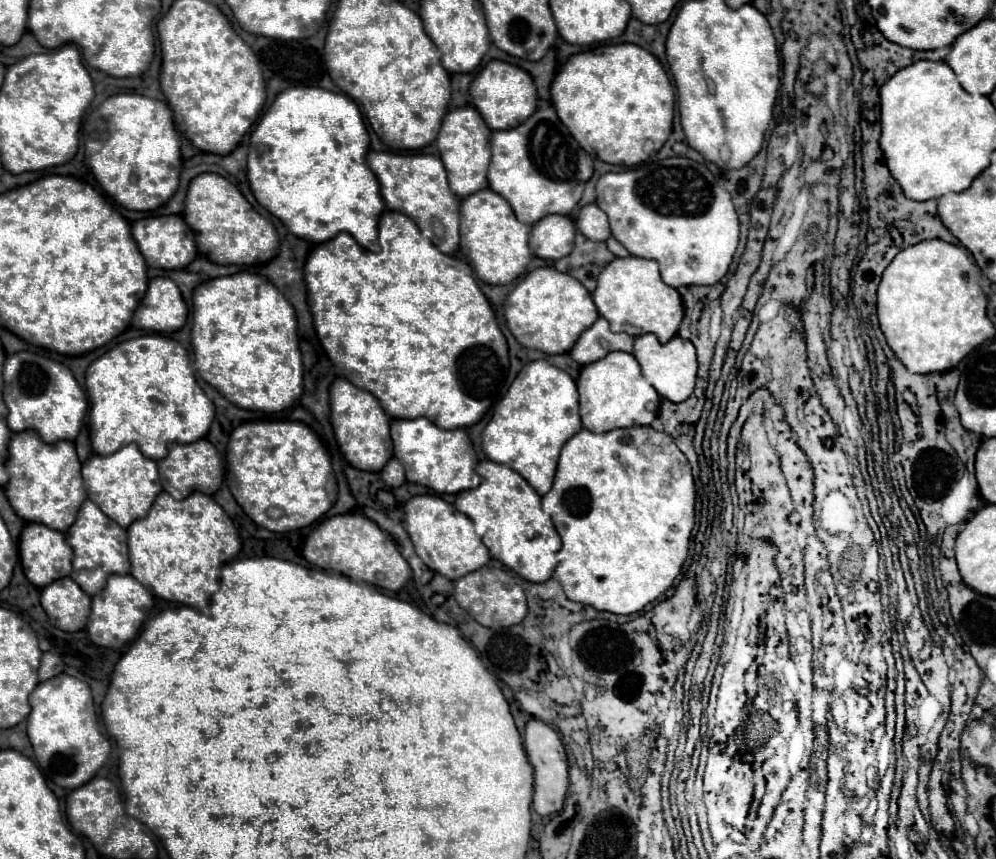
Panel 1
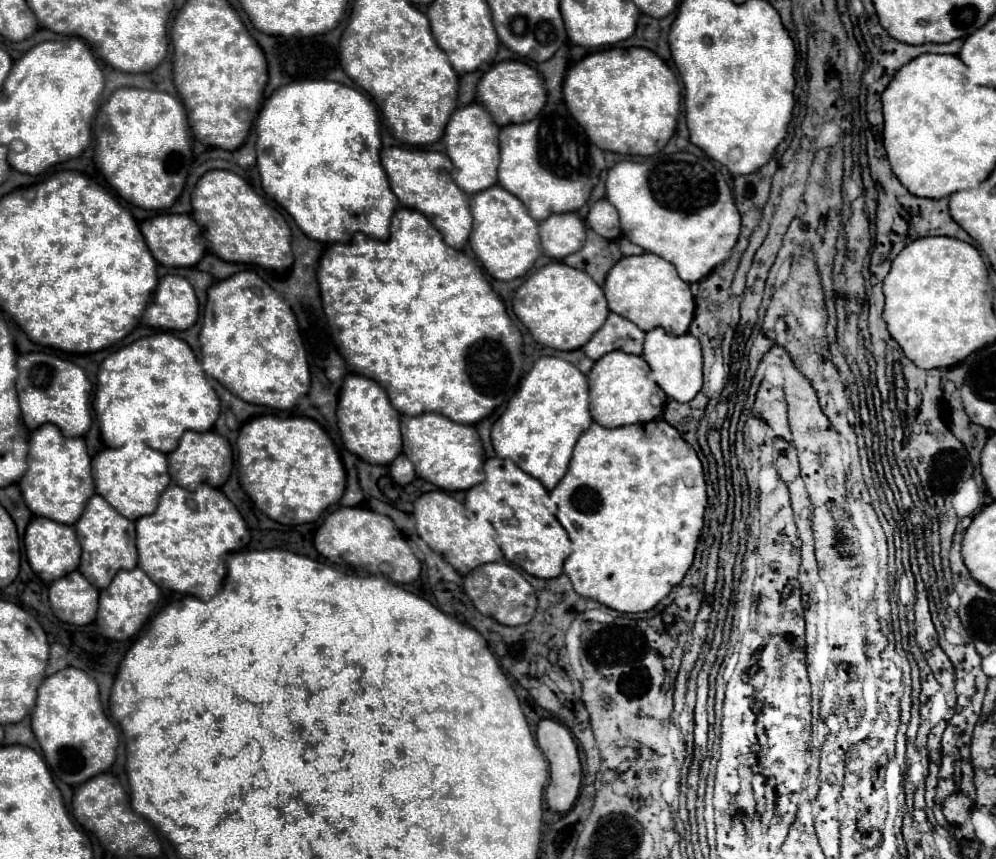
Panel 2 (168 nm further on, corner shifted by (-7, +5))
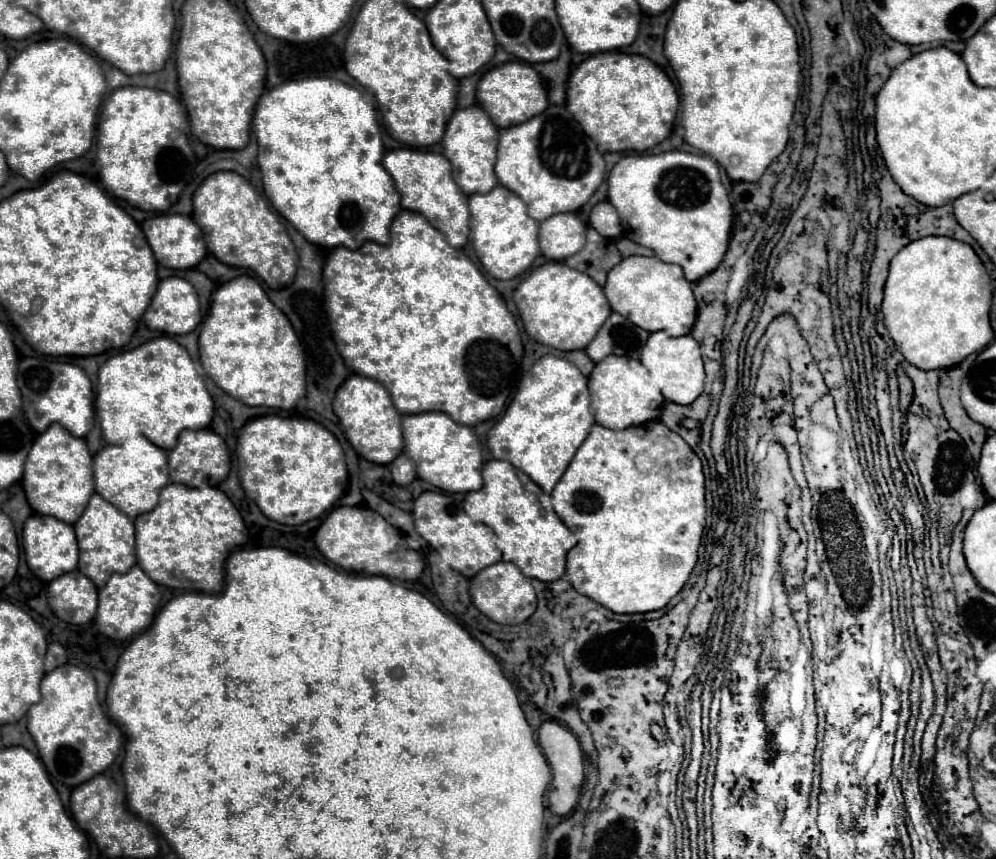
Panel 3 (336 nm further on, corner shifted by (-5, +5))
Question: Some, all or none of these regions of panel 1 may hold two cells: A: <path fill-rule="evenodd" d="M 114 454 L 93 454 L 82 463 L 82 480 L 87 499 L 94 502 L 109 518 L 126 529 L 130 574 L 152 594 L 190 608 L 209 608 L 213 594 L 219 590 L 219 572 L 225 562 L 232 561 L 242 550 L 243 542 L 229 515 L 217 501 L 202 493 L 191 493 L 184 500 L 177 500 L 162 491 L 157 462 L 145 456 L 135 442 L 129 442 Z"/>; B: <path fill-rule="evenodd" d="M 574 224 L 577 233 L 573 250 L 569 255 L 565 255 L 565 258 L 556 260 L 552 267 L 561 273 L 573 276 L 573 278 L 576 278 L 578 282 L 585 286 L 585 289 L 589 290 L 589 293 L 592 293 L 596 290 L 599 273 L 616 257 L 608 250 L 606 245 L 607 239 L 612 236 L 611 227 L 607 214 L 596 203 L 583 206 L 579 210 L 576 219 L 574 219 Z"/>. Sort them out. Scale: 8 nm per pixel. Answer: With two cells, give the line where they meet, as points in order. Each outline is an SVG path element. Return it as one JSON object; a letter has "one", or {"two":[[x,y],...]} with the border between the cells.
{"A":{"two":[[162,491],[154,498],[146,515],[134,521],[126,529]]},"B":{"two":[[577,232],[590,239],[605,242]]}}

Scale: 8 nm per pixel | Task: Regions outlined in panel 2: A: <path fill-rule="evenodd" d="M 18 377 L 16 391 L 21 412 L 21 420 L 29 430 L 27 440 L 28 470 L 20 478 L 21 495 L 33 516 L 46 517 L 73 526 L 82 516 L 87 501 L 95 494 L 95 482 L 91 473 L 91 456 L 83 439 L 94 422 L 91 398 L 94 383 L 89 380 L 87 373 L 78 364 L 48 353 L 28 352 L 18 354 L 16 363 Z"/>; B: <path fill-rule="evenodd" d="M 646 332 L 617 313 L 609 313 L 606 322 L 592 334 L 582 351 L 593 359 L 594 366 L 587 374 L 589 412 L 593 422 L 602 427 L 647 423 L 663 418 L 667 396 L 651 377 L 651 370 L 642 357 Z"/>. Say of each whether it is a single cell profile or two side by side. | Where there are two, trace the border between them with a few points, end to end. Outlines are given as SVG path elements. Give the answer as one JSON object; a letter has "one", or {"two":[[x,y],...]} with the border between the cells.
{"A":{"two":[[29,432],[44,422],[51,422],[65,436],[82,437]]},"B":{"two":[[640,354],[617,349],[603,354],[594,362]]}}

